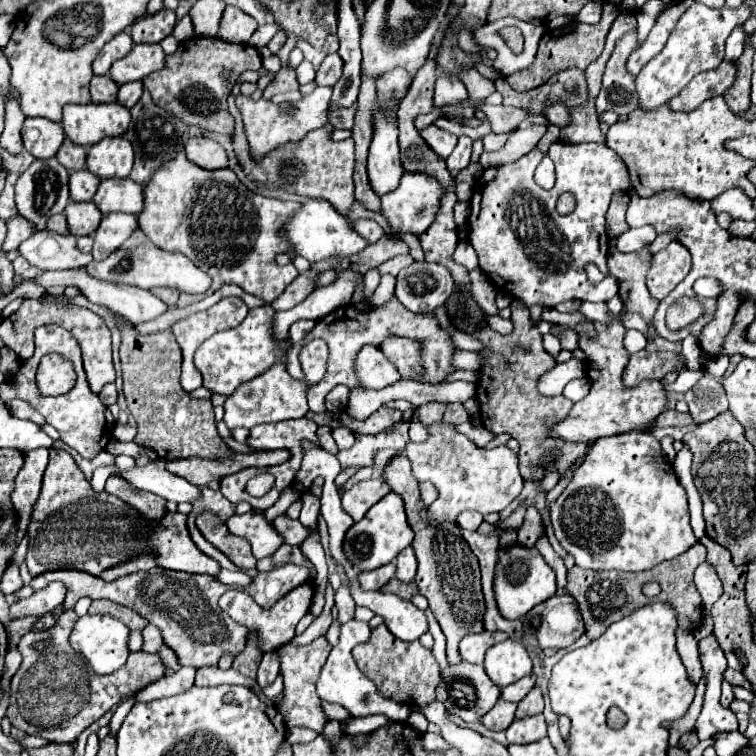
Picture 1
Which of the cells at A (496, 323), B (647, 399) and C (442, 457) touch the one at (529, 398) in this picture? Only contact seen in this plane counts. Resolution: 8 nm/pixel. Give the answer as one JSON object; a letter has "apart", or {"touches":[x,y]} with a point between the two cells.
{"A":{"touches":[499,332]},"B":{"touches":[555,424]},"C":{"touches":[518,467]}}

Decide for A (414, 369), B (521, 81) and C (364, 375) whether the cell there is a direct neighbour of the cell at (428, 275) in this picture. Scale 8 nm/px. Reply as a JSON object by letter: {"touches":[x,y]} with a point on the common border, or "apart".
{"A":"apart","B":"apart","C":"apart"}

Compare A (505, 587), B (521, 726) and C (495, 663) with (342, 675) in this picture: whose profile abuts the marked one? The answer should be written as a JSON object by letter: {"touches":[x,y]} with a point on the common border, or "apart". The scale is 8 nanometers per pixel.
{"A":"apart","B":"apart","C":"apart"}

